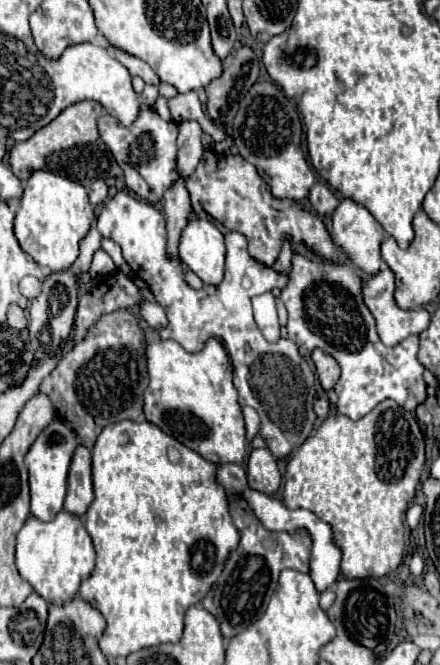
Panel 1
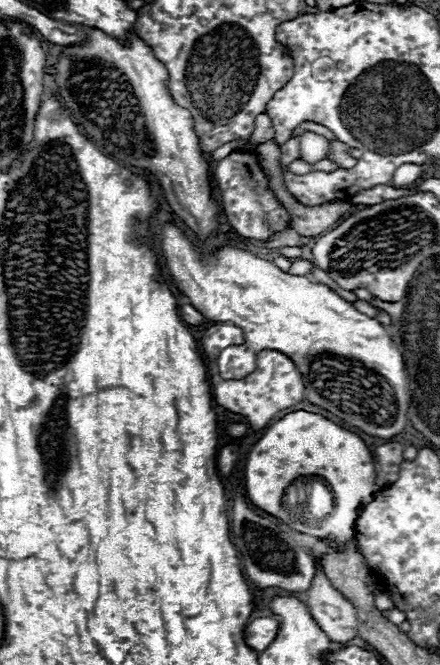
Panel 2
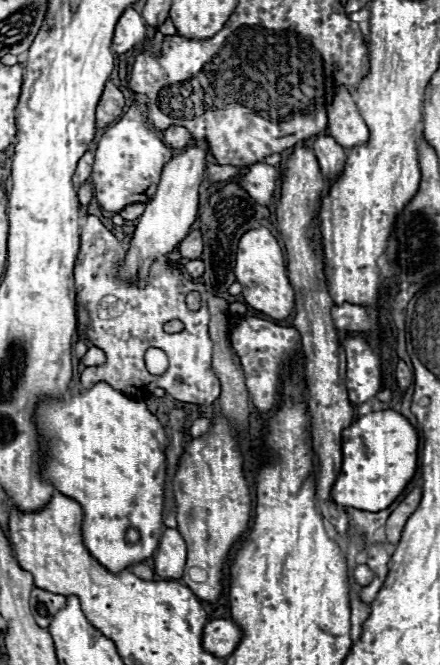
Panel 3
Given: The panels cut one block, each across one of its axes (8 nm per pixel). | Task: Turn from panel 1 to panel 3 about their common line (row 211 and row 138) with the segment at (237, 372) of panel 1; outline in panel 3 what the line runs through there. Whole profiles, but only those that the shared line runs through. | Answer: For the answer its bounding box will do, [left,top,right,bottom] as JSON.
[92,96,172,212]

